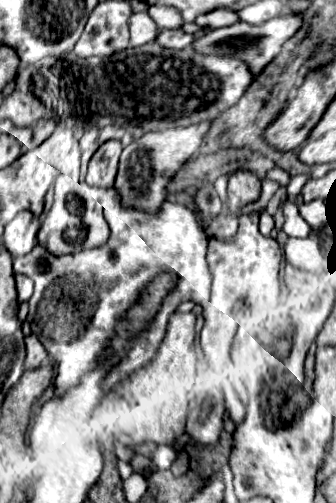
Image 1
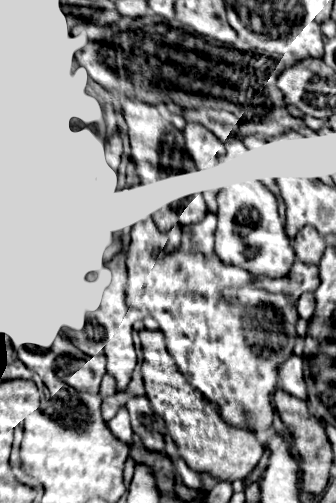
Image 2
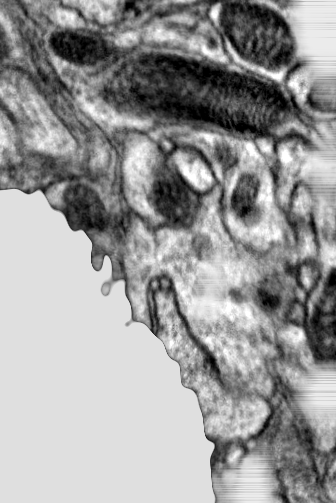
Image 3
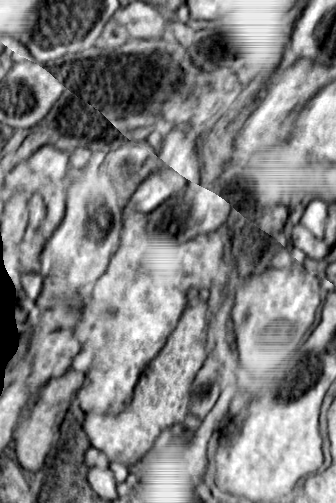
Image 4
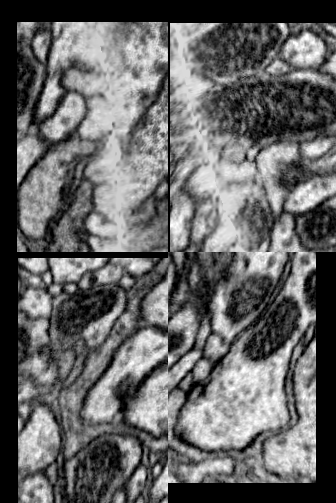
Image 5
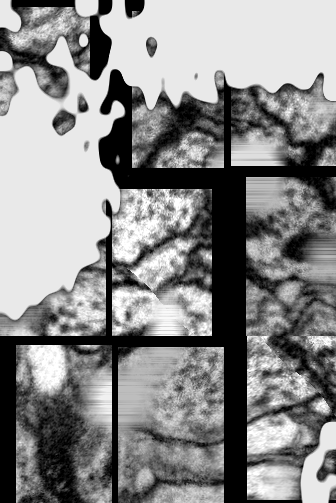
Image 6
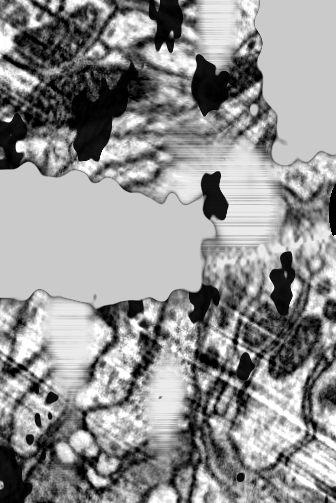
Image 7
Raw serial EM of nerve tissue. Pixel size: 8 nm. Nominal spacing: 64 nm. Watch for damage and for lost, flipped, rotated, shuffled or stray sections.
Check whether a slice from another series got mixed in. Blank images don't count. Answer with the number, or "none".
6

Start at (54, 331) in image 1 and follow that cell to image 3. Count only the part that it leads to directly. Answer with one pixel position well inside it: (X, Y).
(228, 300)

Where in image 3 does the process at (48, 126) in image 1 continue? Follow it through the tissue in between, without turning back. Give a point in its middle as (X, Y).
(266, 144)

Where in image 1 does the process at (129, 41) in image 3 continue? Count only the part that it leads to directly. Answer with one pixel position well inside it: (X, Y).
(173, 39)

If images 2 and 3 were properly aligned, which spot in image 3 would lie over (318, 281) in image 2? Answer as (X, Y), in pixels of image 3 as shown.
(313, 246)

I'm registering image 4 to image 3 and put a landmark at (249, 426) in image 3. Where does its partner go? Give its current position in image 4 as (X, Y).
(104, 439)

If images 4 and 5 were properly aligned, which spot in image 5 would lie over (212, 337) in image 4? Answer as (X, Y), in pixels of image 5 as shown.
(177, 299)

